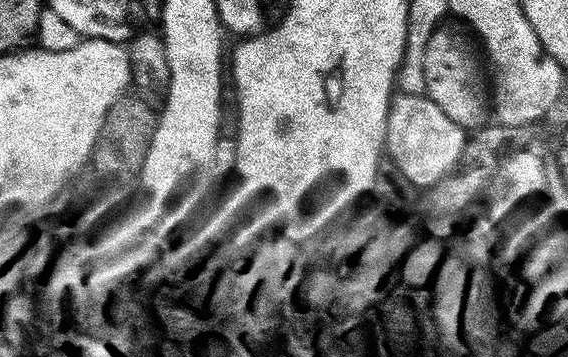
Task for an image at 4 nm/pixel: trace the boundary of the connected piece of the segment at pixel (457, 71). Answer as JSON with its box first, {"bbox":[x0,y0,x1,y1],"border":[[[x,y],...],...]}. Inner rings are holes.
{"bbox":[425,28,487,131],"border":[[[445,28],[434,30],[425,49],[425,93],[439,107],[439,111],[447,115],[447,119],[466,131],[473,131],[487,117],[487,81],[481,78],[481,69],[464,35]]]}

